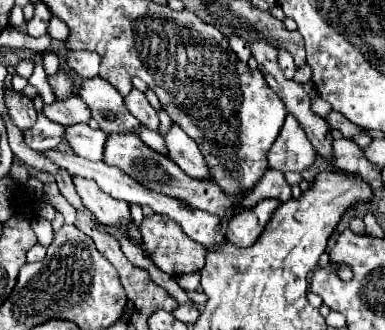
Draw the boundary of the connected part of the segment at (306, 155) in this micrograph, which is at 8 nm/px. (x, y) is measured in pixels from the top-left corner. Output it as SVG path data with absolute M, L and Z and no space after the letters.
M286 116L282 132L268 150L268 168L280 172L302 172L316 160L314 146L294 116Z

